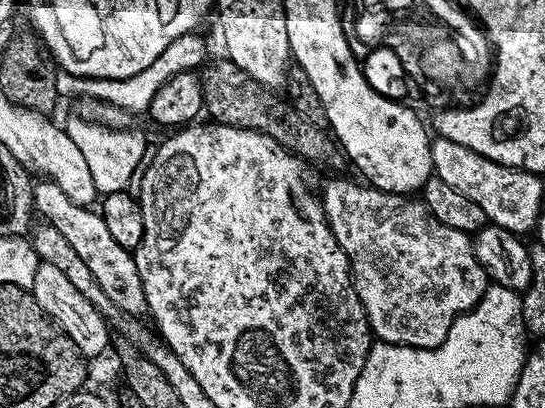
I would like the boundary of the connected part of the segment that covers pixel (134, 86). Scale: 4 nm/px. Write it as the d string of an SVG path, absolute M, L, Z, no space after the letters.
M198 32L186 33L173 41L144 71L127 80L95 80L92 77L74 76L72 73L58 70L57 91L59 97L77 97L81 99L109 102L109 104L129 110L133 115L146 112L152 103L157 88L167 82L173 75L192 72L206 62L207 45Z

